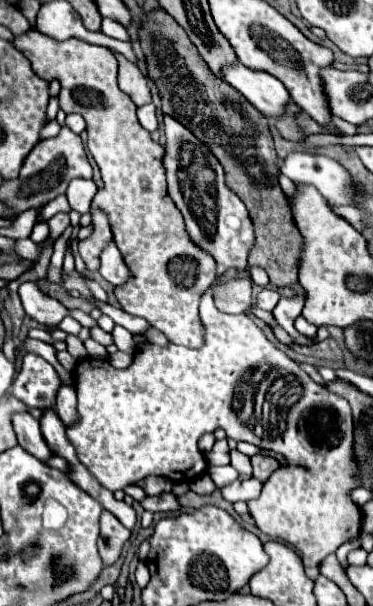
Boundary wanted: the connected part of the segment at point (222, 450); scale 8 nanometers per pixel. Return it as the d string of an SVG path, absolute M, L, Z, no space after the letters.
M227 438L217 440L212 450L206 454L208 467L225 466L230 463L230 448Z

